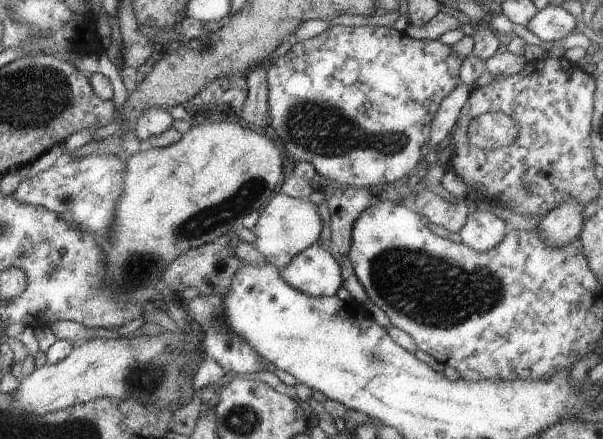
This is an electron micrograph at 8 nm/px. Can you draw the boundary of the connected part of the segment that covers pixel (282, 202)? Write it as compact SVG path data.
M281 191L265 204L266 206L259 211L258 223L253 229L256 234L256 242L253 245L268 259L269 263L281 269L292 257L295 257L295 254L319 242L319 235L323 229L319 206L311 201L289 197Z

